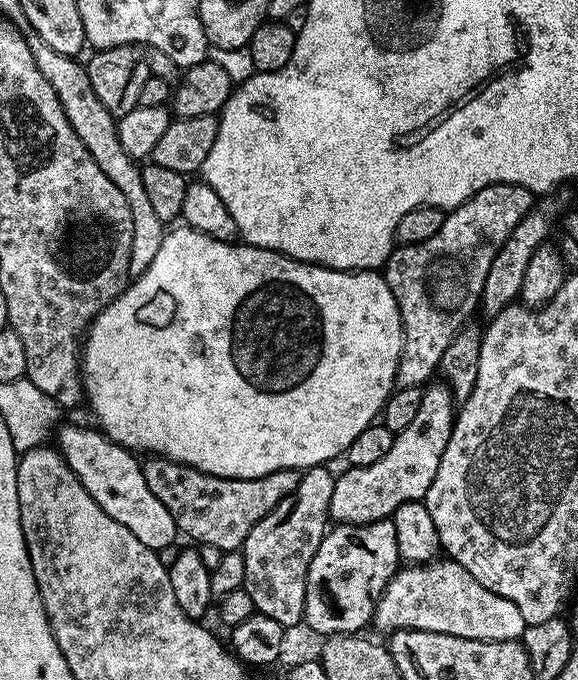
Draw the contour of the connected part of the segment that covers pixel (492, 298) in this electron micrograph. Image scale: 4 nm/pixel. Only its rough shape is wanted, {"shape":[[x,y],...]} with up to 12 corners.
{"shape":[[540,198],[502,242],[479,307],[496,316],[517,303],[534,250],[560,212]]}

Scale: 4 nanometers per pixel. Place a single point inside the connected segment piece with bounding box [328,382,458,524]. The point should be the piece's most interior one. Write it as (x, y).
(368, 494)

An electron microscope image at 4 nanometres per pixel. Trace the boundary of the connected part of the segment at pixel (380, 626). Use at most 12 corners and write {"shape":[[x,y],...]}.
{"shape":[[451,558],[408,564],[374,628],[520,640],[518,606]]}

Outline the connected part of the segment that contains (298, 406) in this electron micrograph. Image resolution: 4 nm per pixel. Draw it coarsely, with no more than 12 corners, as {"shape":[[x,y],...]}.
{"shape":[[179,226],[92,319],[99,431],[224,479],[396,388],[379,271]]}

